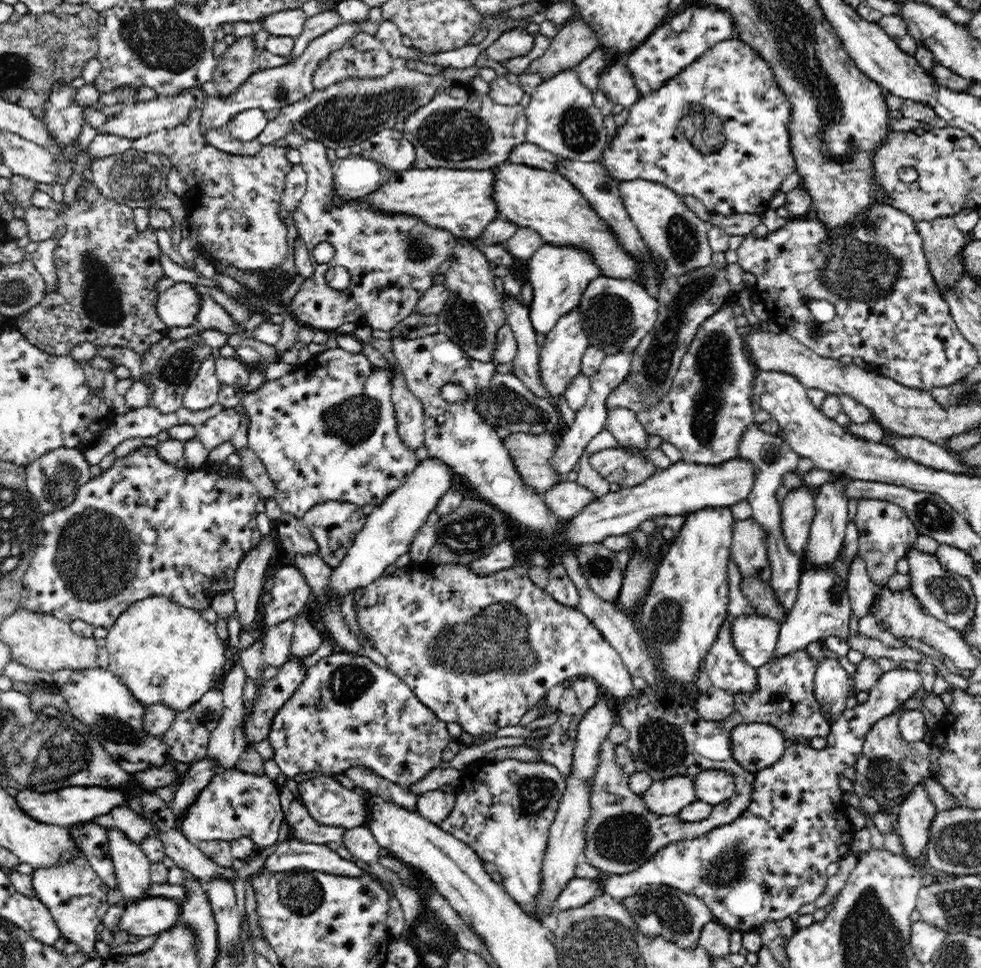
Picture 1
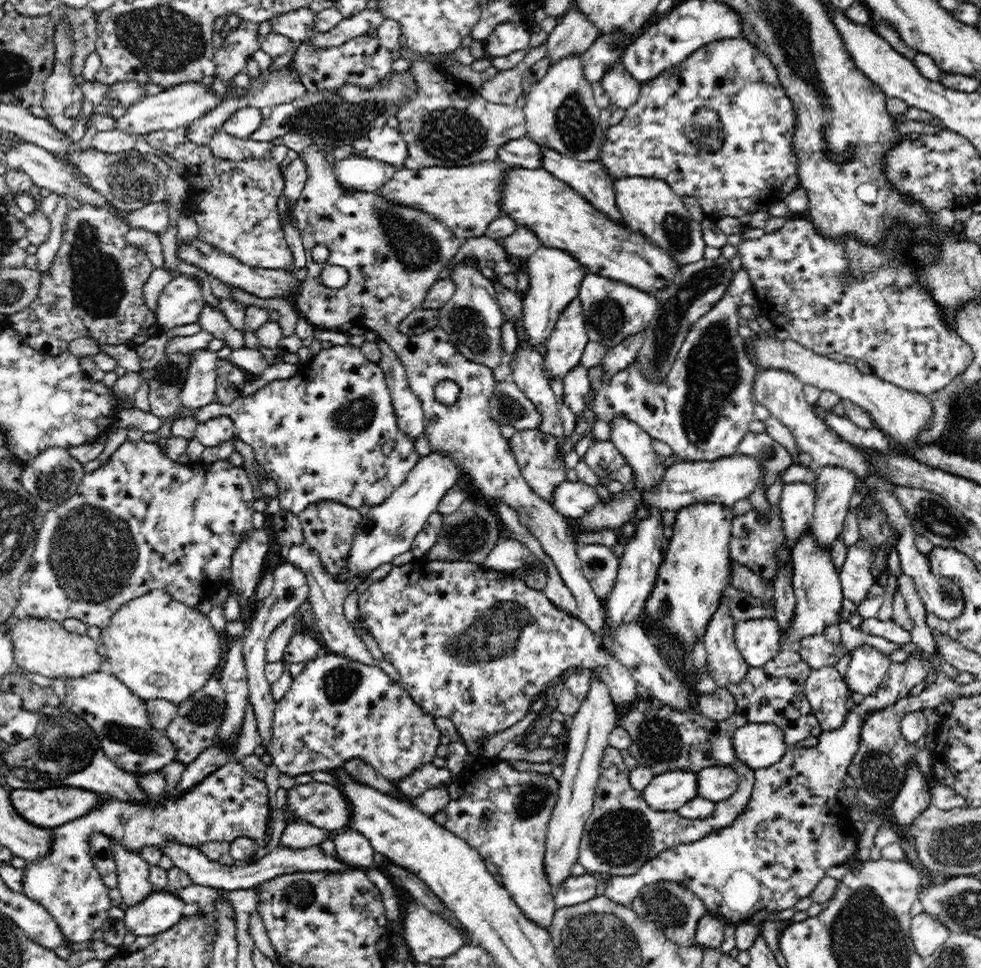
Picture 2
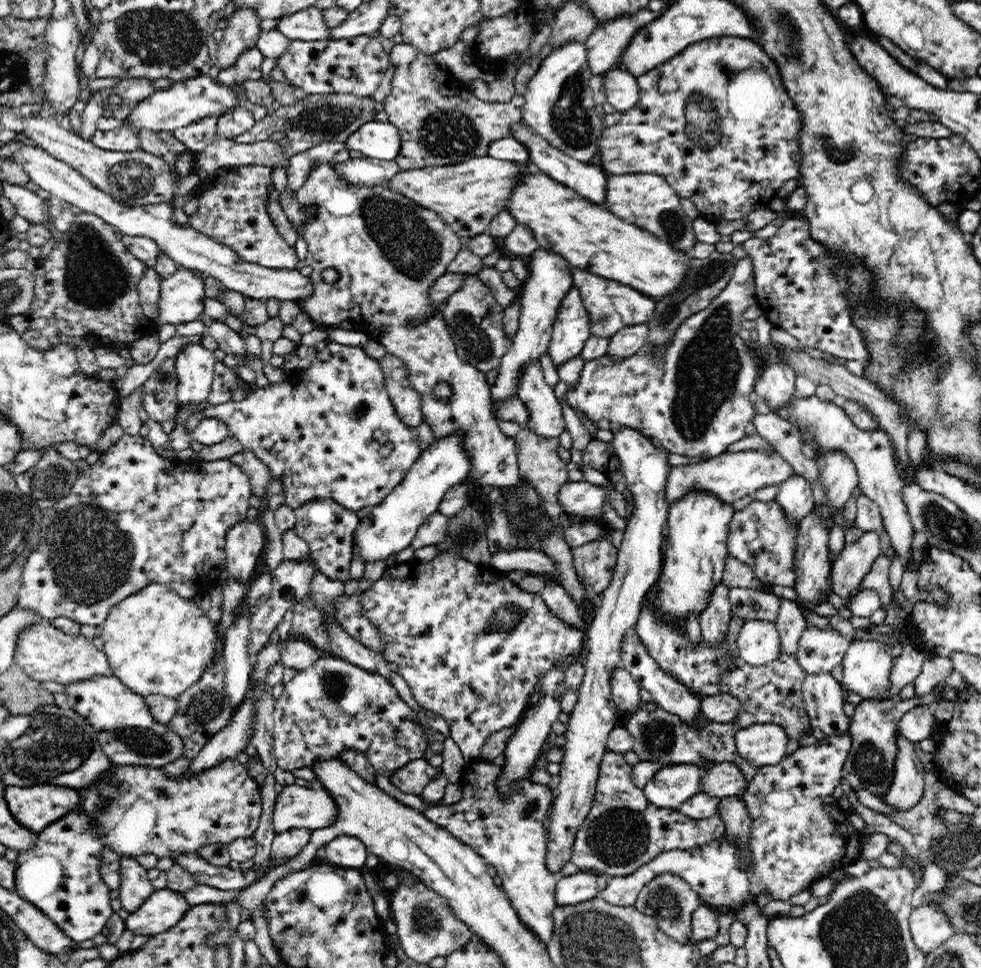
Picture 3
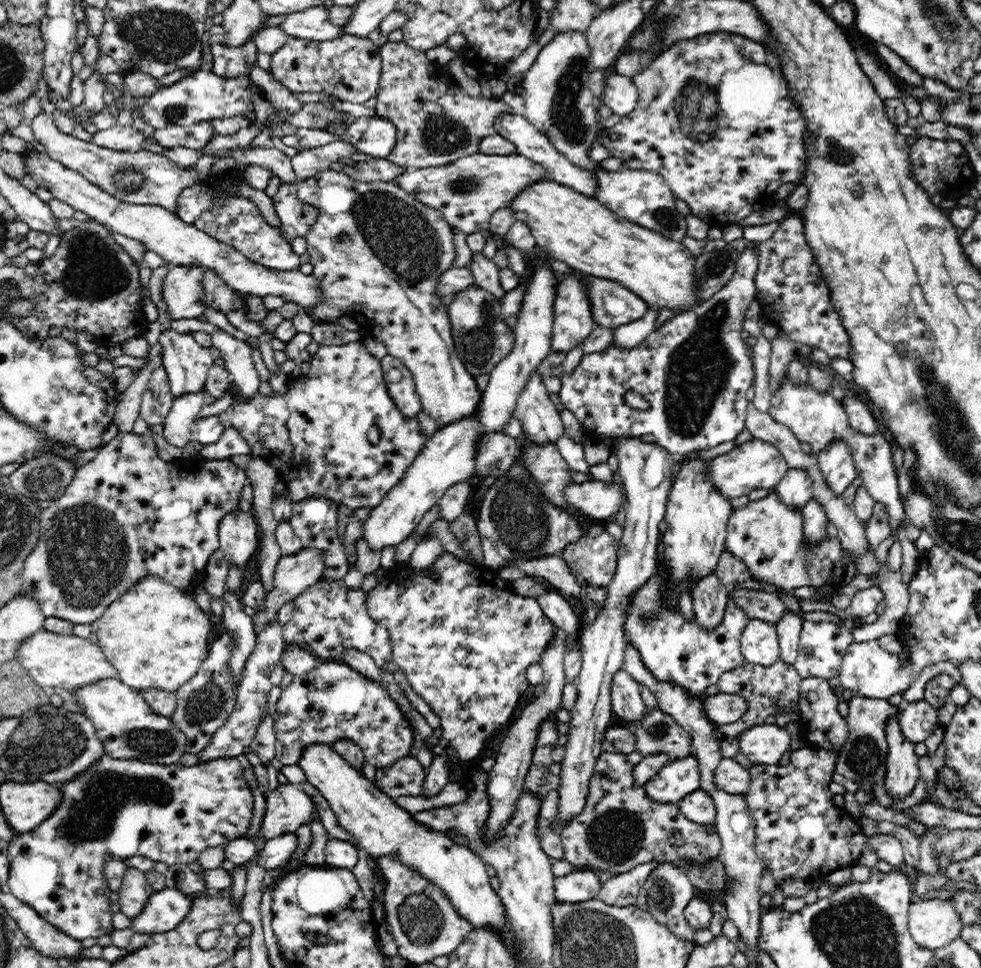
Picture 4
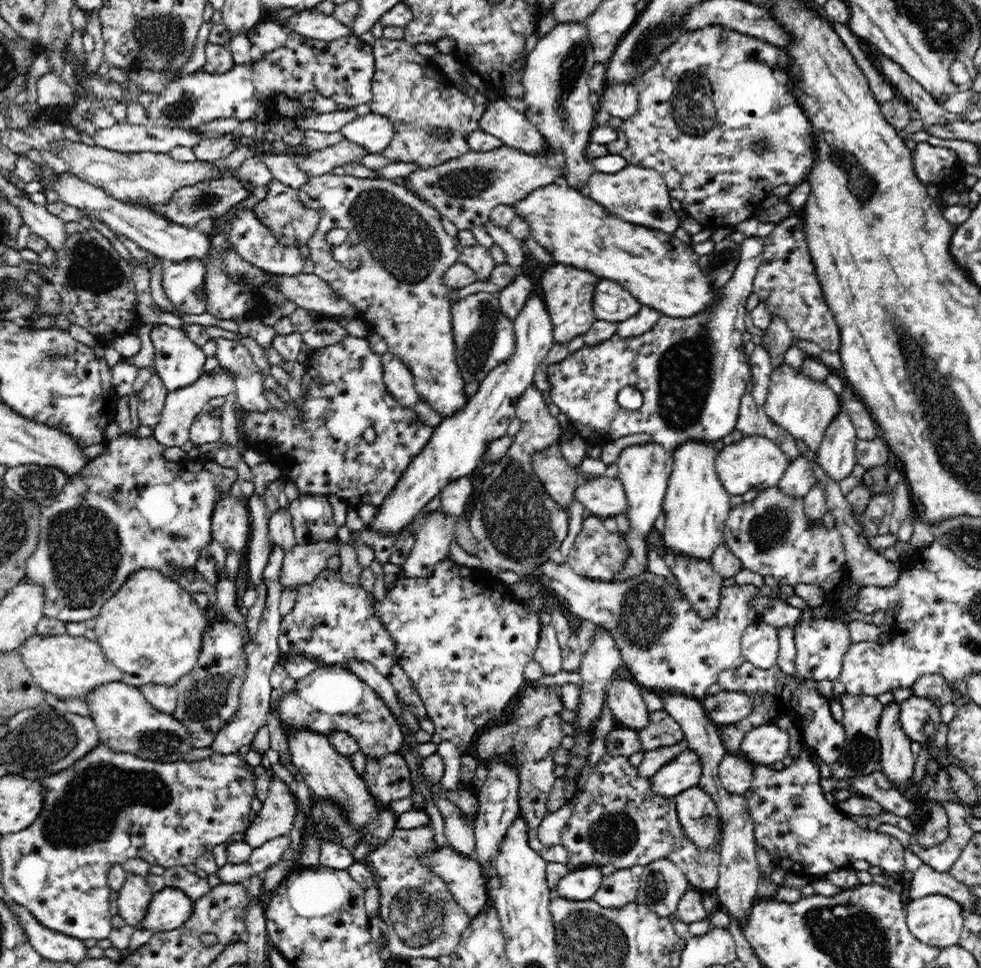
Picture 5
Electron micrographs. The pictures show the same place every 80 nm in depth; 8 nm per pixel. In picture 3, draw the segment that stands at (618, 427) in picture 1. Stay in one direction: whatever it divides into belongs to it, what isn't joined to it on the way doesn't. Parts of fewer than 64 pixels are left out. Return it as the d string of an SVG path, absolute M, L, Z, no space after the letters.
M620 428L613 433L614 452L621 462L622 480L633 496L632 516L627 520L617 561L610 584L601 592L602 604L595 610L591 623L585 630L584 678L578 689L578 702L570 714L565 733L559 784L551 808L548 828L546 865L555 875L570 861L578 826L586 820L598 788L601 762L607 751L610 732L619 723L620 712L611 694L610 676L620 666L620 648L626 636L635 628L642 601L654 588L662 570L662 530L667 525L669 504L666 501L666 484L670 468L668 452L654 444L652 438L633 428Z

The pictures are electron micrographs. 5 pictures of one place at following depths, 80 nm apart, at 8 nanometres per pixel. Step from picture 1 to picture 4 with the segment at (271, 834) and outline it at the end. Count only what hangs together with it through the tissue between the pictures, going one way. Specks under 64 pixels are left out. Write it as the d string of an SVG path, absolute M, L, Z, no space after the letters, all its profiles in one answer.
M104 754L86 772L82 772L82 774L75 776L72 780L56 784L59 790L61 790L61 801L55 808L55 811L49 814L50 818L46 818L38 828L30 830L30 832L20 833L20 836L16 836L16 838L8 841L8 849L4 852L9 860L7 890L24 904L29 904L43 919L53 924L58 930L65 932L68 936L76 940L81 941L84 938L106 936L113 927L113 912L110 909L110 899L108 898L111 890L104 876L106 861L110 860L110 858L124 861L130 858L130 856L146 856L146 858L150 858L154 862L164 862L169 867L173 864L187 865L192 860L197 860L201 852L205 851L206 848L222 846L232 840L241 838L250 828L252 812L254 812L254 796L248 782L244 779L244 773L244 768L242 768L236 757L218 758L218 760L208 760L208 762L197 762L196 764L183 764L181 766L178 763L170 765L148 764L137 759L117 760L116 758L111 758L108 754Z

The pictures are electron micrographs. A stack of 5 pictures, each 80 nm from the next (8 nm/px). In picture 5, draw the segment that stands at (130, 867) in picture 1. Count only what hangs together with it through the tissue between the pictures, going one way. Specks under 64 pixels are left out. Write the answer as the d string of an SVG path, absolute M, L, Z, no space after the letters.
M128 872L118 890L118 912L127 925L140 929L142 918L152 900L153 890L146 884L146 879Z

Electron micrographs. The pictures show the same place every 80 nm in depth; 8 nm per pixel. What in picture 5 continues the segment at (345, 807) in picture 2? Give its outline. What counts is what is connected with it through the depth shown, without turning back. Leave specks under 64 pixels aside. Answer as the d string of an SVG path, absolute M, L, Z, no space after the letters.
M275 775L271 778L267 798L244 834L246 844L255 849L274 838L290 834L300 806L297 797L290 793L291 787Z

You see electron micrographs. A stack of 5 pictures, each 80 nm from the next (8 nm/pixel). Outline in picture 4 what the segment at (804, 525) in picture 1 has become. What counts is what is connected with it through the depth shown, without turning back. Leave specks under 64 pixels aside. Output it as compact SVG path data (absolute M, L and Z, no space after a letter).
M789 468L774 490L782 503L800 511L813 497L813 480L806 471Z

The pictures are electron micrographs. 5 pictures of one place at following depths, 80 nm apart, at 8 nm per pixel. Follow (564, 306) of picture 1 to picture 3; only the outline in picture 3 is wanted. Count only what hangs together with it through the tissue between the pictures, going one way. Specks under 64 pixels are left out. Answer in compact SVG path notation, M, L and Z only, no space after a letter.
M538 249L525 260L530 276L519 289L519 327L515 332L510 349L505 356L502 356L502 361L497 368L497 378L491 384L491 402L493 404L502 404L510 396L514 396L524 366L530 362L540 361L540 358L548 353L558 308L560 308L564 295L574 286L572 273L568 269L569 262L563 260L560 255Z

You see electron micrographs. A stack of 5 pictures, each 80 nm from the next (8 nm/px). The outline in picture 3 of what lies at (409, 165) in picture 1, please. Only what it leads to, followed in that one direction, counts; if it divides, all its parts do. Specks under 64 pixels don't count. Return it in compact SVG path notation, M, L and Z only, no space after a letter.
M376 120L359 126L359 129L353 132L345 143L348 149L357 150L365 157L393 161L401 149L401 136L399 130L392 123Z

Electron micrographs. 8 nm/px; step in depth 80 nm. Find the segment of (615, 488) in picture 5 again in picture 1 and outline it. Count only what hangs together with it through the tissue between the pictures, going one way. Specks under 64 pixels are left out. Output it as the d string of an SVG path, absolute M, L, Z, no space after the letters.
M561 481L541 496L542 501L561 520L578 516L585 506L594 502L596 496L576 481Z

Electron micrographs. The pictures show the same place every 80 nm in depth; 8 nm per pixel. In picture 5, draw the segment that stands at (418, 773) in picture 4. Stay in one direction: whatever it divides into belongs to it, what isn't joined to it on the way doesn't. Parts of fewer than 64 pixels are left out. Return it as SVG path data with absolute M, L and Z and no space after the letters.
M388 754L380 760L366 758L366 772L359 774L378 806L390 805L394 800L412 794L410 768L399 754Z

